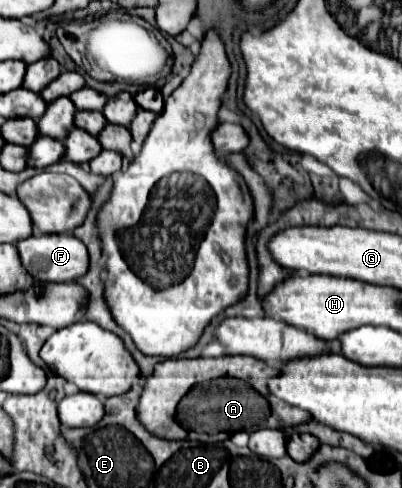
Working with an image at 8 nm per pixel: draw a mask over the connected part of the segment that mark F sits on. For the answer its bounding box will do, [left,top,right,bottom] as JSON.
[16,227,90,283]

